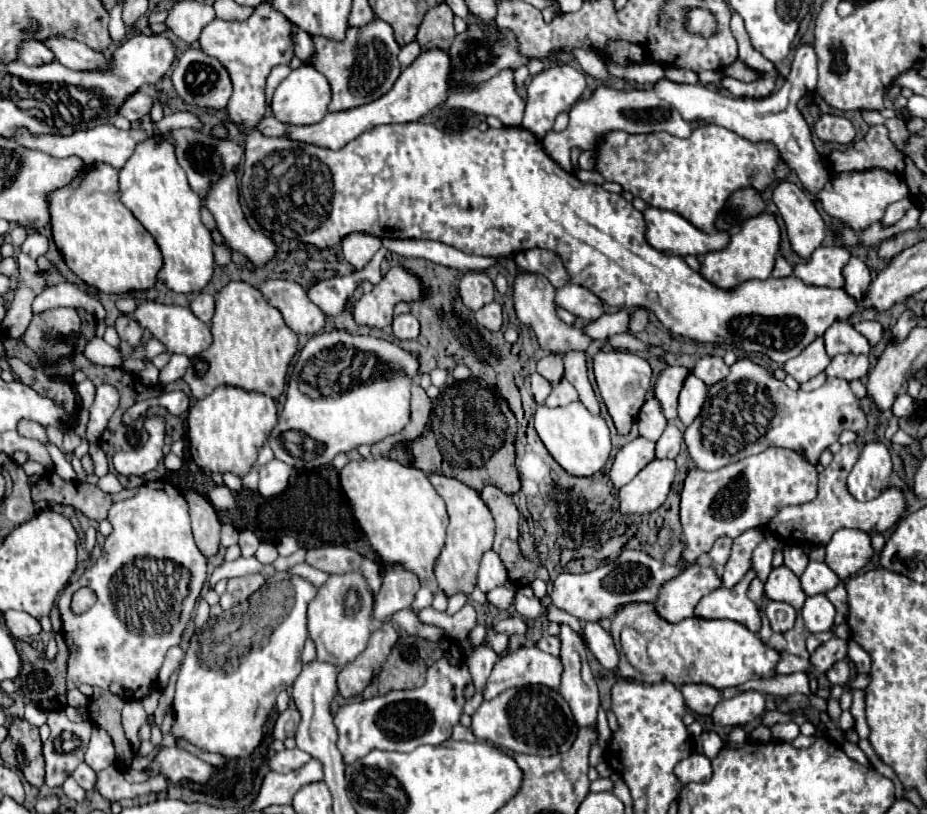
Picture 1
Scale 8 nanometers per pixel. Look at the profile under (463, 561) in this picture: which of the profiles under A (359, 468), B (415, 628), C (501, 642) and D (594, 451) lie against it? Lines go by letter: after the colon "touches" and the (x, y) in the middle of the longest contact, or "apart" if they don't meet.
A: touches (447, 524)
B: apart
C: apart
D: apart

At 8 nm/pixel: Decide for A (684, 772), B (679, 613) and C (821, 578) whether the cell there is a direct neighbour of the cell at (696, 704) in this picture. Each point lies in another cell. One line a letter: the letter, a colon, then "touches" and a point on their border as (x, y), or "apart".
A: apart
B: apart
C: apart

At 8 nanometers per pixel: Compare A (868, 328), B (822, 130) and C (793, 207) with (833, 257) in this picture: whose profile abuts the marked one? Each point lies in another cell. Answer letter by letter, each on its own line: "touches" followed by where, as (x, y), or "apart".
A: apart
B: apart
C: touches (812, 252)

